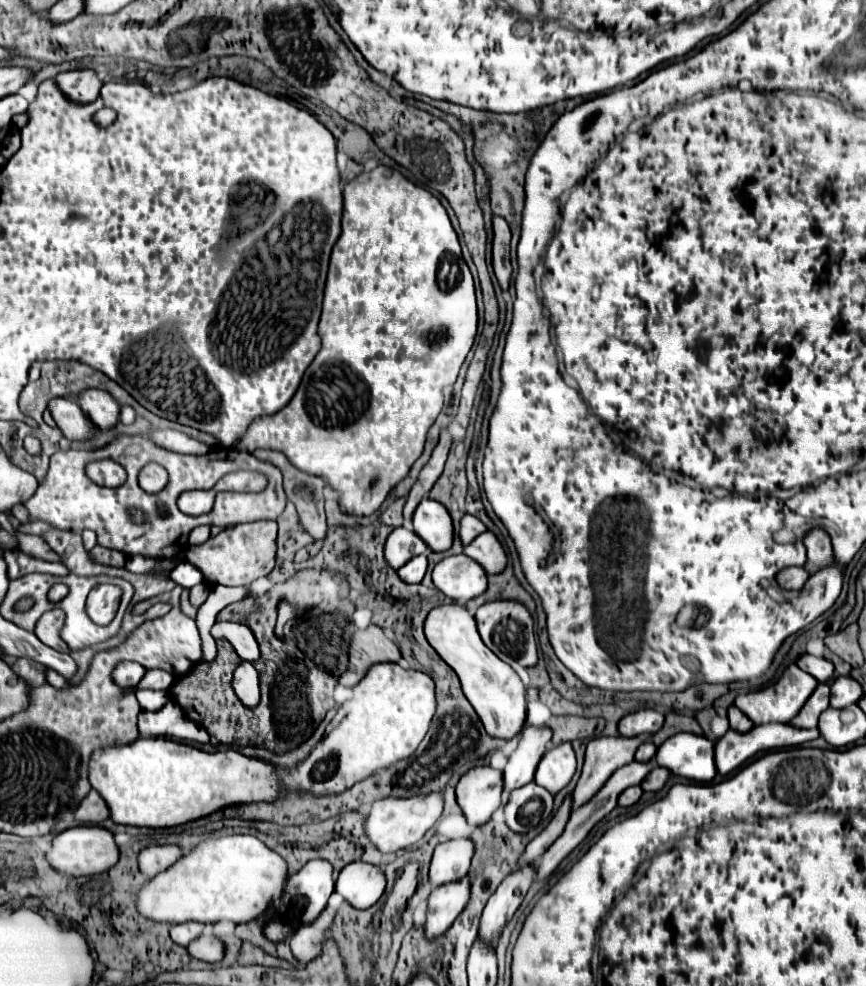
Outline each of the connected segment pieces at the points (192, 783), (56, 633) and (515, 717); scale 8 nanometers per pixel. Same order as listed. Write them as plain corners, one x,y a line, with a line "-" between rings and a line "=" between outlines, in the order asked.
376,663
374,667
370,667
366,677
352,689
352,697
338,709
322,741
316,743
310,755
294,767
278,767
262,759
246,757
230,747
226,750
206,753
169,738
140,735
140,739
134,741
132,745
96,751
90,759
90,785
106,799
112,813
112,821
122,825
154,827
154,829
184,825
208,817
230,805
244,805
244,803
258,803
258,801
274,803
280,799
282,791
292,791
296,795
310,793
316,797
338,795
350,789
354,783
368,779
378,769
386,769
410,757
420,745
422,737
426,735
434,711
436,711
434,681
426,673
402,669
398,663
=
48,611
38,621
34,633
44,645
48,645
56,651
62,651
62,653
70,653
70,647
60,637
62,625
64,625
64,611
=
458,603
438,605
428,613
424,621
424,633
436,653
456,671
462,683
462,691
482,719
488,735
500,739
518,737
526,721
524,683
508,663
504,663
484,645
476,629
474,615
470,615
468,609

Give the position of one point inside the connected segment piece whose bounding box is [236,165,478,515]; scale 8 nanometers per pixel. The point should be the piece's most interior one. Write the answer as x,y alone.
399,317

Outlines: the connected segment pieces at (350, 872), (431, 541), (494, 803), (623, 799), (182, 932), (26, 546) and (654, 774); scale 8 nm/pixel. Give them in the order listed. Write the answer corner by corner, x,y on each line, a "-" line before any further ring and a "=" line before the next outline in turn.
348,863
336,881
336,891
356,909
372,907
386,889
386,875
378,865
=
422,499
414,513
414,533
424,539
432,551
448,551
454,539
454,527
446,507
432,499
=
488,765
474,767
462,775
456,785
456,797
472,827
486,823
500,807
502,787
502,771
=
636,785
636,787
628,787
622,795
620,795
620,799
618,799
618,805
622,805
622,807
630,807
630,805
634,805
638,799
640,799
640,795
642,795
642,789
=
190,921
190,923
180,923
180,925
174,925
174,927
170,929
170,935
172,935
172,941
174,941
174,943
186,947
186,945
190,945
194,939
198,939
198,937
202,935
204,927
206,927
204,923
194,923
194,921
=
18,535
20,539
20,549
32,557
40,557
46,561
60,561
60,555
54,553
44,541
40,541
40,537
34,535
=
654,767
654,771
650,771
650,775
646,775
646,779
642,781
642,789
644,791
660,791
664,787
664,781
668,777
668,769
664,767

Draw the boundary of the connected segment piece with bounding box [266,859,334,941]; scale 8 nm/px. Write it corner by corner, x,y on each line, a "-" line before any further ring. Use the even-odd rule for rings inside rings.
316,859
316,861
306,863
296,875
292,875
292,877
288,879
284,897
282,897
280,903
278,903
278,917
280,917
280,921
270,921
270,923
266,925
266,937
268,937
270,941
282,941
282,939
286,939
288,933
290,933
292,929
296,929
302,921
304,921
304,923
312,923
312,921
322,913
322,909
326,907
328,897
332,895
332,891
334,891
332,865
330,865
326,859

